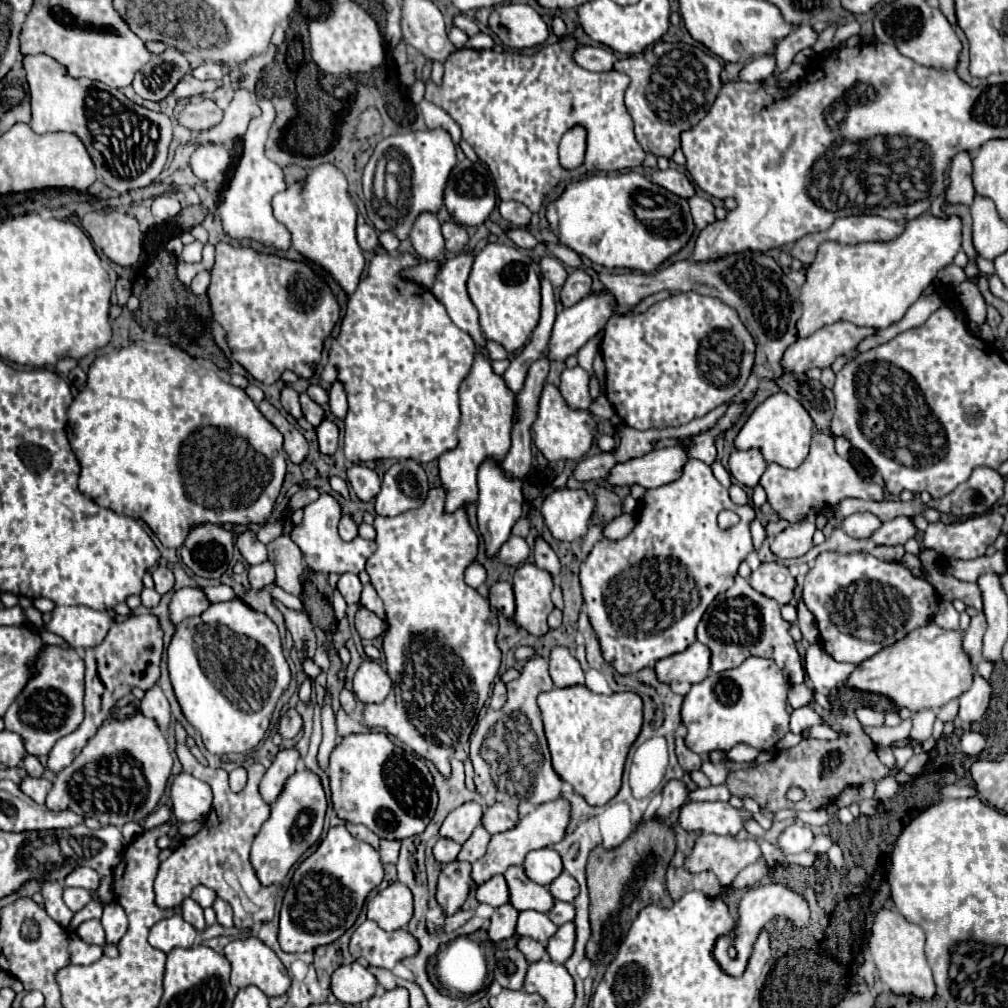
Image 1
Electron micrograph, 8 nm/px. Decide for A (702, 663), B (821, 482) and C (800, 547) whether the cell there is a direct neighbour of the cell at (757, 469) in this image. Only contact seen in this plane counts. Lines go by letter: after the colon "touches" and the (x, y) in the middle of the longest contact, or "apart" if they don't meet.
A: apart
B: touches (762, 474)
C: apart

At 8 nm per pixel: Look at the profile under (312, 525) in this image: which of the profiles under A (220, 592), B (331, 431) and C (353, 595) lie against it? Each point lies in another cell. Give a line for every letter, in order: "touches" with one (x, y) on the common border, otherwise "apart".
A: apart
B: apart
C: touches (349, 572)

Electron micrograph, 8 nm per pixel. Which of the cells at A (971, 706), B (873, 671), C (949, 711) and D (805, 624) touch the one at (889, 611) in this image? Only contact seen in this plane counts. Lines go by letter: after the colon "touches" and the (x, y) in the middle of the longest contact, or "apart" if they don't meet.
A: apart
B: touches (895, 641)
C: apart
D: touches (813, 617)

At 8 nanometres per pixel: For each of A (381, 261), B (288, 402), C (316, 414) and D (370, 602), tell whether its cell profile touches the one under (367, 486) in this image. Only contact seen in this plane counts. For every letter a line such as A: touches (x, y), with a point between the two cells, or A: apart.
A: touches (361, 464)
B: apart
C: apart
D: apart

